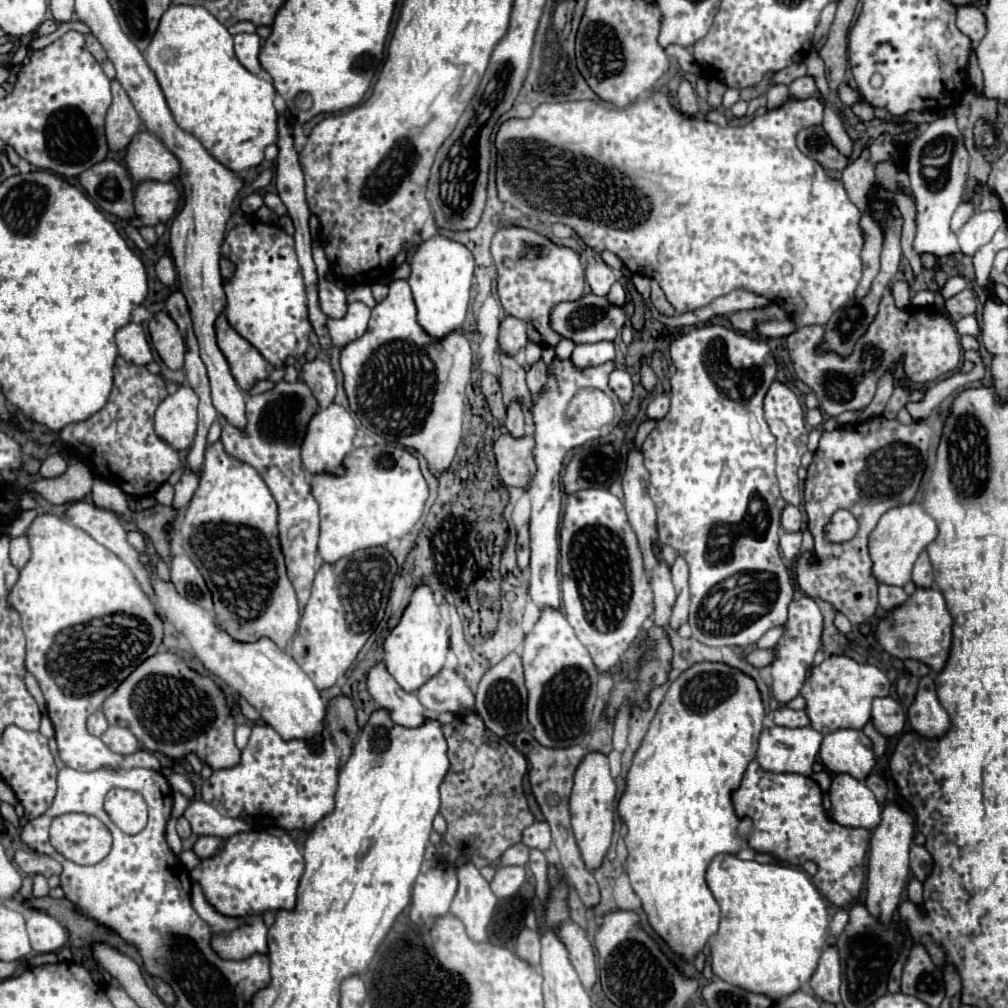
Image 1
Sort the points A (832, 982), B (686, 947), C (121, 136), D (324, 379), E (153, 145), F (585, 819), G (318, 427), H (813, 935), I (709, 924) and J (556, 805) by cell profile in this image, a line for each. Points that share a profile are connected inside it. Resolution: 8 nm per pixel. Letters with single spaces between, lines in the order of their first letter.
A
B I
C
D
E
F
G
H
J

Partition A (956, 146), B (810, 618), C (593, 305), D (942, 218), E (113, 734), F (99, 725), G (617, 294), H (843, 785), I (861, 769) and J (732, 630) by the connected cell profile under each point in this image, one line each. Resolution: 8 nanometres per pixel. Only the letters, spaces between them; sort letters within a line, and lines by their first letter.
A D
B
C
E
F
G
H
I
J

